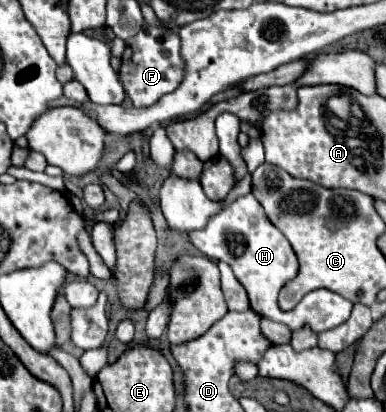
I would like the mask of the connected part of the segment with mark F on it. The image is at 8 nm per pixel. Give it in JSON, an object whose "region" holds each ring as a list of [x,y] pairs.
{"region":[[[143,25],[137,35],[129,37],[125,41],[125,51],[121,57],[121,69],[119,69],[119,81],[133,101],[133,107],[151,107],[155,105],[165,93],[171,93],[181,83],[181,77],[185,77],[183,69],[183,57],[181,57],[181,41],[177,31],[167,31],[157,25]]]}

